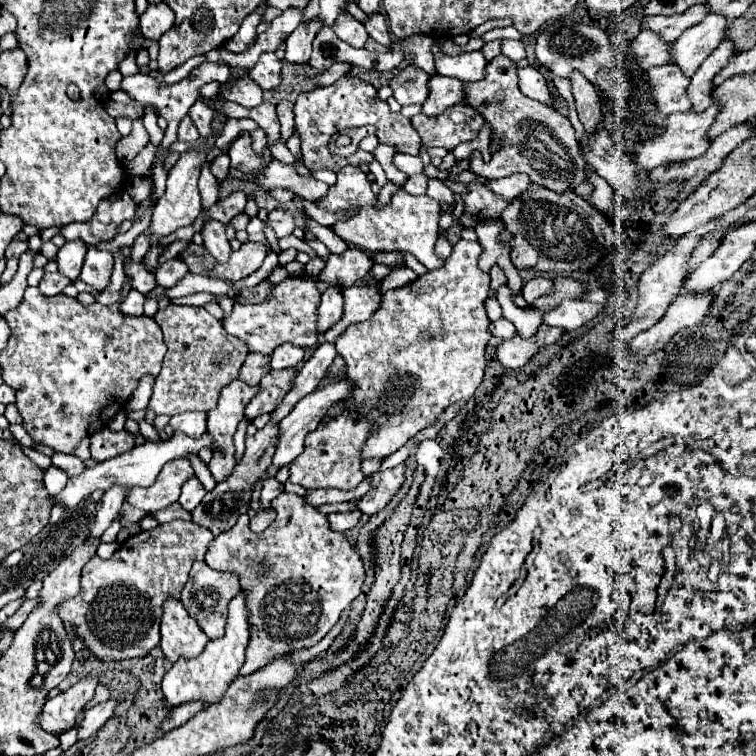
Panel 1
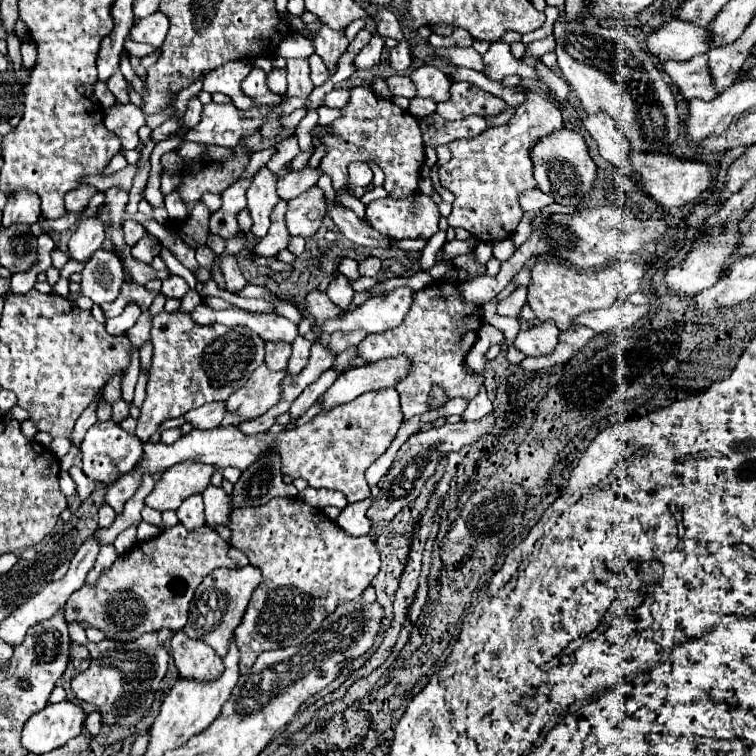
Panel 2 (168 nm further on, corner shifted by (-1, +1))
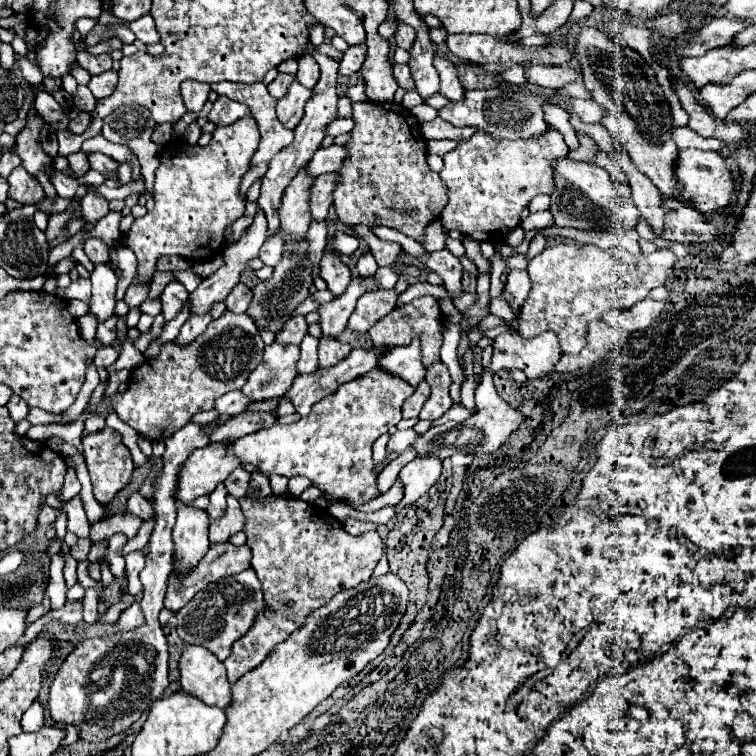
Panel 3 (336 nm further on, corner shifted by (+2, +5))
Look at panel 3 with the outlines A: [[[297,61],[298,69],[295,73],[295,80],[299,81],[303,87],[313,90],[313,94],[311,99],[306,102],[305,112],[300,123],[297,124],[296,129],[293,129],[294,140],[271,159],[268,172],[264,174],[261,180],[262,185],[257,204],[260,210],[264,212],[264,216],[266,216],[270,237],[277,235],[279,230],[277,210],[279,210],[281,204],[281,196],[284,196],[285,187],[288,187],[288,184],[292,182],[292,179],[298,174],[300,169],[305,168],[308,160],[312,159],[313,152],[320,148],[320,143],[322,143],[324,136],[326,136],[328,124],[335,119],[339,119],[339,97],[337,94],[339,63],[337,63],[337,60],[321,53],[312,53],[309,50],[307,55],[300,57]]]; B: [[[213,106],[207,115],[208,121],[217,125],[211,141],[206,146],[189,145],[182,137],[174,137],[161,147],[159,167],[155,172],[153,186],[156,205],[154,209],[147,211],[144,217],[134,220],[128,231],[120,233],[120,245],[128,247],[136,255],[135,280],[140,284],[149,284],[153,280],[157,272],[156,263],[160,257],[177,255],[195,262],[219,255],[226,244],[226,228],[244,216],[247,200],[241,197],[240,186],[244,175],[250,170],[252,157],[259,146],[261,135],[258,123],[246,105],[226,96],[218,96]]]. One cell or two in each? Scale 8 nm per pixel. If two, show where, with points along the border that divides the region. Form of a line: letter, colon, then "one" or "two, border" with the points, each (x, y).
A: two, border (314, 53), (314, 60), (319, 66), (320, 72), (319, 78), (312, 87), (313, 89)
B: two, border (250, 114), (245, 114), (231, 124), (217, 127)

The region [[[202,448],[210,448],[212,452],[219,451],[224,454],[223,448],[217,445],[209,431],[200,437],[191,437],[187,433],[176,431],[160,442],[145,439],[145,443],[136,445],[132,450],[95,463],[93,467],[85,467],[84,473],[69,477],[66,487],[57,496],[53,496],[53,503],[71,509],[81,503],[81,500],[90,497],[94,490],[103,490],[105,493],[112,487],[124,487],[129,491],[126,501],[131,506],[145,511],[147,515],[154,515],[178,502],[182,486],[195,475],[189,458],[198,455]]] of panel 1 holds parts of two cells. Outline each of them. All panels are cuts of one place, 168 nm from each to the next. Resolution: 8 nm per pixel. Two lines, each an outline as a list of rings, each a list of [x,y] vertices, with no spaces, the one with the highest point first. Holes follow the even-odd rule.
[[[176,431],[172,436],[160,442],[145,439],[145,443],[136,445],[132,450],[104,462],[95,463],[93,467],[85,467],[84,473],[69,477],[66,487],[57,496],[53,496],[53,503],[59,503],[65,509],[71,509],[81,503],[81,500],[90,497],[94,490],[103,490],[105,493],[112,487],[124,487],[127,491],[134,487],[148,488],[154,484],[165,464],[176,459],[192,458],[193,455],[198,455],[202,448],[210,448],[212,452],[219,451],[220,454],[224,454],[223,448],[217,445],[217,441],[210,436],[209,431],[200,437],[191,437],[187,433]]]
[[[189,459],[172,460],[162,467],[152,486],[130,489],[126,501],[147,515],[154,515],[178,502],[182,486],[194,475]]]

